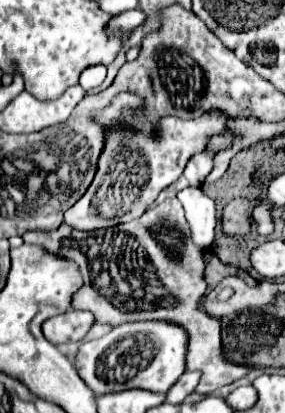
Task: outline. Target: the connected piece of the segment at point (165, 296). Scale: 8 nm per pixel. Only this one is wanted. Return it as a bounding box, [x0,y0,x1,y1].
[24,197,250,395]

